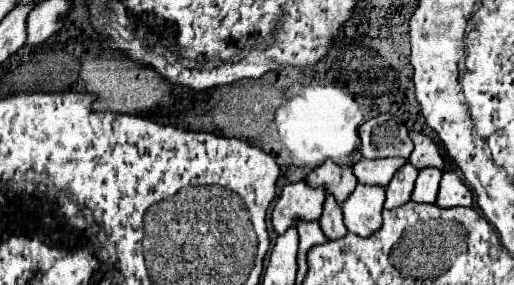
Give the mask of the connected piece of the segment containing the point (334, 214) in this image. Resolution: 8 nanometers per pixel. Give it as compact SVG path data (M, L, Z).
M327 195L319 223L321 223L321 229L325 229L325 235L329 235L329 239L339 239L339 237L347 235L341 205L335 201L333 195Z

